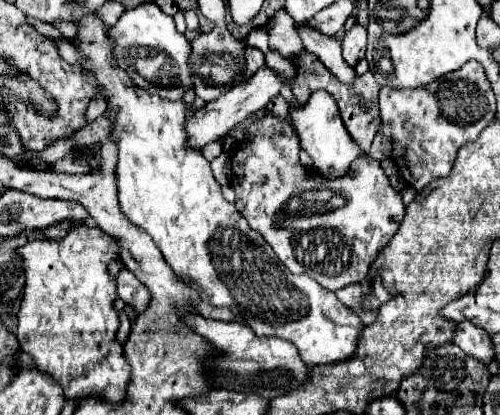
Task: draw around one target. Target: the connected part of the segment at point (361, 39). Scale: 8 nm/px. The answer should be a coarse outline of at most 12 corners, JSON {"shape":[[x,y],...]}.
{"shape":[[357,23],[343,37],[351,67],[365,57],[367,29]]}

